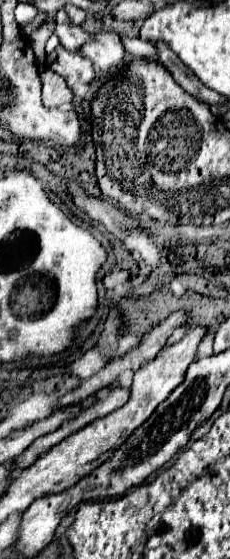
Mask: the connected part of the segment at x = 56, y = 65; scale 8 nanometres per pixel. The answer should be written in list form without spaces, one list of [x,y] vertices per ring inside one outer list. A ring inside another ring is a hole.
[[[56,47],[46,61],[46,67],[58,73],[68,87],[76,83],[90,83],[94,79],[92,61],[84,57],[80,51],[68,51],[64,47]]]

